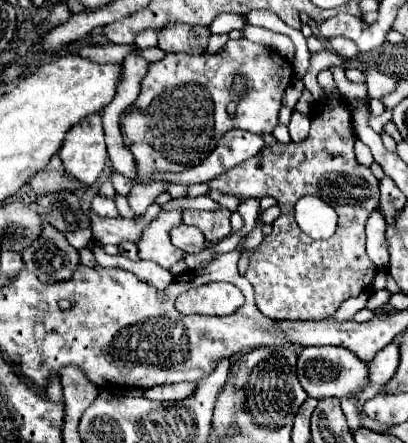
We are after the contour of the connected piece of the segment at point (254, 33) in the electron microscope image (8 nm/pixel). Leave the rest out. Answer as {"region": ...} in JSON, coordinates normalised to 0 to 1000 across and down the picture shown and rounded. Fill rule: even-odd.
{"region":[[[603,59],[598,68],[598,81],[618,95],[637,95],[647,104],[662,104],[667,113],[676,113],[691,131],[701,135],[721,135],[721,99],[706,81],[696,77],[681,77],[681,72],[667,72],[667,68],[652,68],[652,63],[632,63],[632,59]]]}

